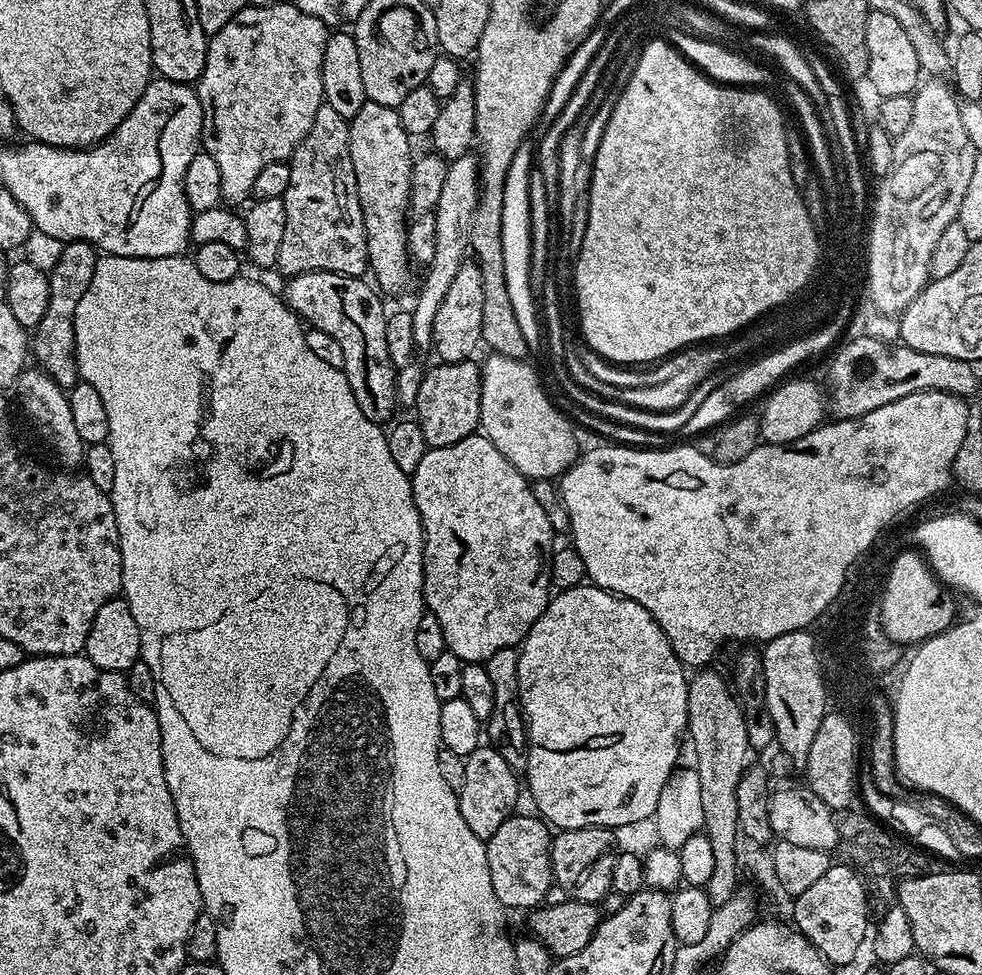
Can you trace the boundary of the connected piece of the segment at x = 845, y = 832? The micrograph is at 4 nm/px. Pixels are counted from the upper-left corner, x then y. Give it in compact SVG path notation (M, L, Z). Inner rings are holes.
M856 812L845 813L839 819L837 828L840 834L839 851L843 851L847 863L860 872L870 891L871 909L882 914L893 905L895 890L901 880L910 877L925 876L927 873L940 874L951 871L951 863L937 856L929 856L925 851L910 845L907 841L892 836L870 817ZM877 911L877 912L876 912Z

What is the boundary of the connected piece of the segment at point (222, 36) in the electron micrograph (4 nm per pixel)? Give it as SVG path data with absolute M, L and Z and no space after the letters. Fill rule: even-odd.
M290 2L264 4L261 8L246 7L234 14L222 30L211 33L206 66L194 87L204 115L200 131L202 148L214 158L214 162L218 162L218 170L222 173L222 194L229 205L243 205L252 196L258 170L279 160L287 161L302 138L306 138L310 126L314 126L314 114L318 114L324 103L322 54L329 35L329 25L298 10Z

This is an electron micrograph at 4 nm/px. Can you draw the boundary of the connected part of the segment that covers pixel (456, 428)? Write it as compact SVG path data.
M463 360L453 364L440 362L435 366L437 368L429 367L425 371L414 407L415 423L419 424L429 448L450 446L454 442L462 442L462 438L473 435L480 427L482 410L482 378L479 363Z

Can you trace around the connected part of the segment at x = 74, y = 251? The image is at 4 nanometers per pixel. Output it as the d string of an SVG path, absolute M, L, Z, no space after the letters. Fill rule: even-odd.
M73 240L65 243L61 248L62 252L59 254L53 268L49 269L48 281L50 282L50 301L46 306L45 317L42 318L39 325L34 329L32 336L32 354L41 368L41 371L47 373L48 376L54 378L58 382L60 388L65 390L70 389L79 381L79 372L77 370L76 360L76 335L74 334L74 322L76 321L76 312L78 303L85 296L86 290L93 281L94 270L96 269L96 262L98 259L97 249L93 248L91 244L83 240Z

